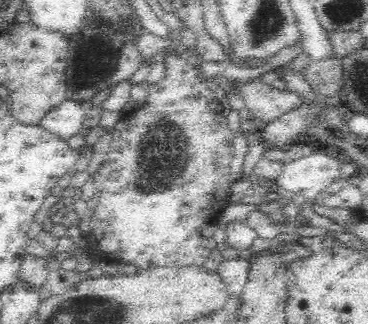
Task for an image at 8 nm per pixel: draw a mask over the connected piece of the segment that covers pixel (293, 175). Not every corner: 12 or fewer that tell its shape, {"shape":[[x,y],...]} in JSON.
{"shape":[[316,150],[285,164],[281,183],[314,202],[341,180],[338,157]]}

